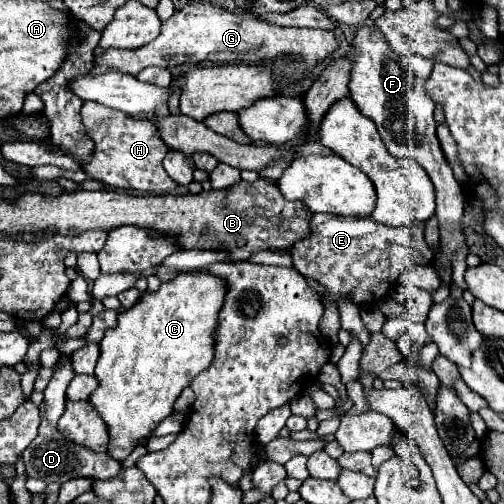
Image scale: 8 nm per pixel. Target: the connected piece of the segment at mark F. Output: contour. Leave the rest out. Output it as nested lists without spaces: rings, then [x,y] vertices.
[[[375,26],[359,28],[351,48],[355,66],[351,70],[349,94],[359,110],[377,124],[379,136],[385,142],[391,156],[411,158],[419,162],[429,174],[435,196],[437,196],[437,220],[441,230],[441,252],[437,254],[433,266],[437,272],[451,268],[453,256],[459,248],[465,246],[465,236],[461,228],[461,218],[465,212],[465,196],[459,182],[453,176],[453,170],[443,154],[439,138],[435,134],[435,102],[423,90],[423,84],[431,76],[433,62],[423,56],[401,56],[389,48],[383,40],[383,34]]]

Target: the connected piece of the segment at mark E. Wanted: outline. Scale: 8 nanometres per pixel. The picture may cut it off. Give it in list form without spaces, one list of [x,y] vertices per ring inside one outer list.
[[[313,214],[309,226],[311,226],[309,238],[303,238],[303,240],[295,242],[295,246],[293,246],[291,258],[293,258],[295,268],[303,276],[309,276],[309,278],[317,280],[319,284],[323,284],[331,292],[333,298],[337,298],[339,294],[345,294],[357,306],[385,298],[391,284],[397,282],[399,274],[403,274],[403,270],[407,266],[431,264],[435,258],[435,252],[431,252],[431,248],[427,246],[425,238],[423,238],[423,224],[389,228],[389,226],[375,222],[373,218],[343,218],[343,216],[335,216],[335,214]]]

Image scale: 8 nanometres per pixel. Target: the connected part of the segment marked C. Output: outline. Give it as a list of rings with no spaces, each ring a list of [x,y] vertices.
[[[207,270],[181,272],[181,274],[177,274],[175,278],[171,278],[171,280],[167,280],[167,282],[161,282],[161,286],[159,286],[157,292],[151,292],[151,294],[145,292],[145,294],[139,298],[139,302],[137,302],[135,306],[123,310],[123,312],[117,316],[117,326],[111,328],[111,330],[107,330],[107,334],[103,336],[103,340],[101,340],[101,344],[99,344],[99,346],[101,346],[101,356],[99,356],[99,362],[97,362],[97,368],[95,368],[95,378],[99,380],[99,388],[91,394],[91,402],[99,408],[99,414],[101,414],[101,418],[105,420],[105,424],[107,424],[107,428],[109,428],[109,432],[111,432],[111,442],[109,442],[107,454],[111,454],[115,460],[123,462],[123,460],[133,452],[135,442],[137,442],[139,438],[147,438],[147,436],[151,434],[151,430],[153,430],[161,420],[165,420],[165,418],[173,412],[173,402],[177,400],[177,396],[181,394],[181,390],[187,388],[187,386],[191,384],[191,380],[193,380],[201,370],[205,370],[205,368],[211,364],[213,354],[215,354],[215,340],[213,340],[213,338],[215,338],[215,330],[217,330],[217,324],[219,324],[219,314],[217,314],[217,312],[223,308],[223,298],[225,298],[225,294],[227,294],[227,282],[223,282],[219,276],[207,274]]]

